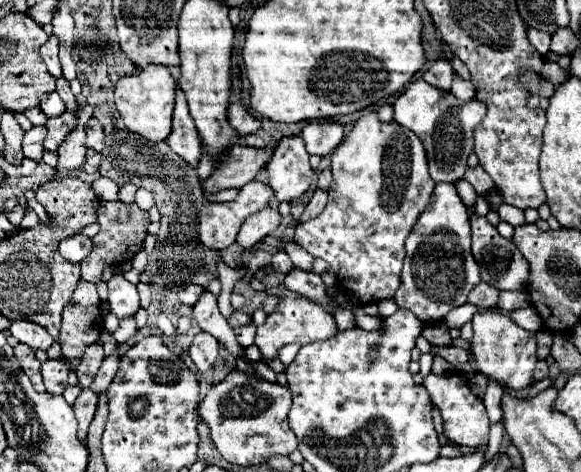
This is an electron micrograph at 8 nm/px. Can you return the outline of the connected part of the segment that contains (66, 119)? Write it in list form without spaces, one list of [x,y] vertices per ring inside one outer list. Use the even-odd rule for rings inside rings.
[[[60,77],[56,79],[56,89],[58,89],[58,95],[62,97],[64,105],[66,105],[66,111],[56,118],[48,118],[46,127],[48,127],[48,135],[44,139],[44,149],[48,151],[58,151],[58,147],[62,145],[62,141],[68,137],[68,133],[72,133],[72,129],[76,129],[76,97],[74,93],[70,91],[70,83]]]

